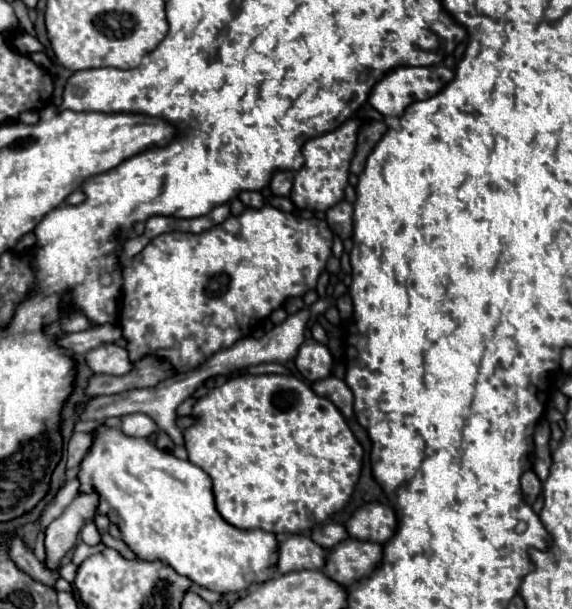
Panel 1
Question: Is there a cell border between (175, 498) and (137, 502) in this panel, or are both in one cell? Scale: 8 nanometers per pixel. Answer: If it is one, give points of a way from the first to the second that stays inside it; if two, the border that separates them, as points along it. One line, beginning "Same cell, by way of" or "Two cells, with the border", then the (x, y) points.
Same cell, by way of (143, 501)

